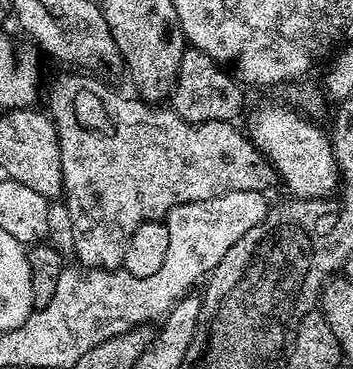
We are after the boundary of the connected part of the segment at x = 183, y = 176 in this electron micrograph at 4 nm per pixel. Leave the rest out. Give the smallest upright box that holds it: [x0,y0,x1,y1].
[45,70,280,269]

